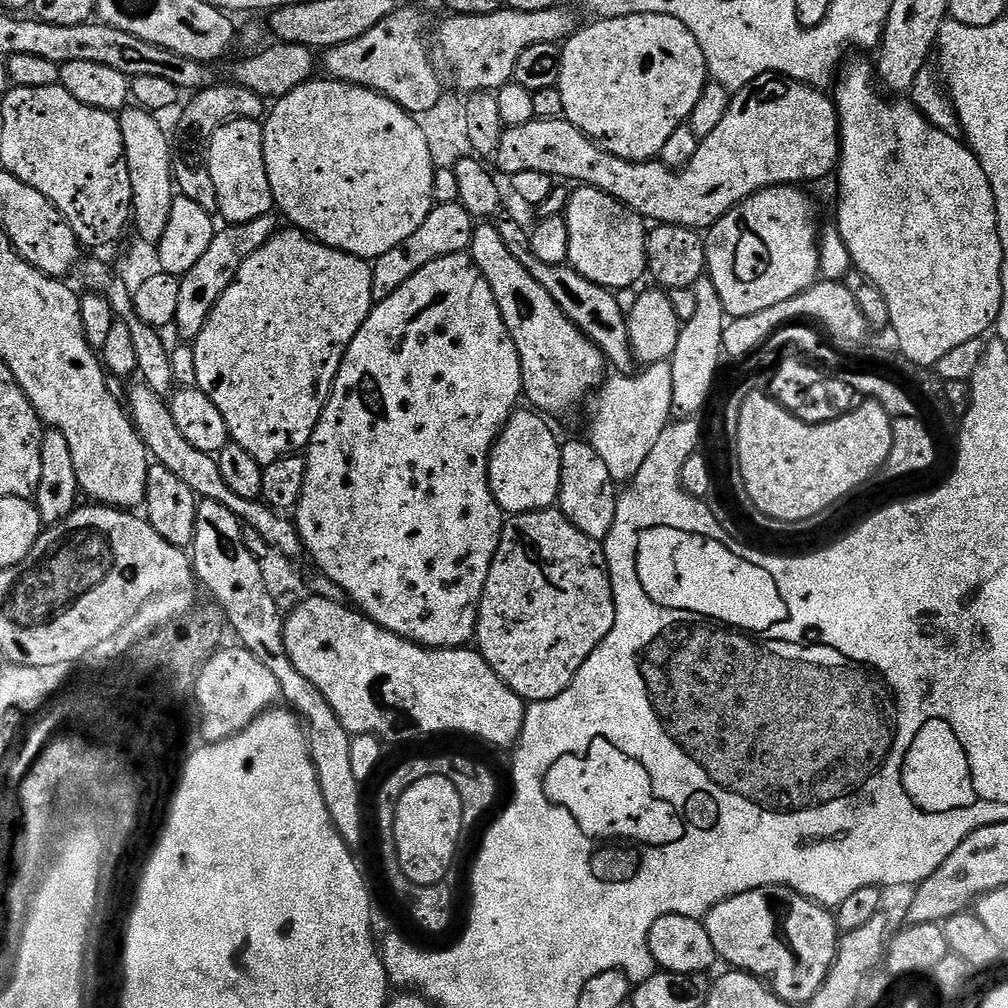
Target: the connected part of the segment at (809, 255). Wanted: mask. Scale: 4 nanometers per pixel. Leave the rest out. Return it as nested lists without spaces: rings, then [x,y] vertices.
[[[779,184],[777,188],[764,188],[761,192],[755,192],[750,198],[743,200],[741,204],[735,204],[725,216],[718,218],[718,222],[707,229],[704,245],[708,259],[706,274],[714,282],[714,290],[718,290],[718,298],[722,298],[722,306],[728,312],[729,317],[749,316],[758,314],[762,310],[770,310],[770,306],[778,306],[778,302],[786,302],[786,298],[794,298],[817,283],[820,276],[820,245],[818,232],[816,236],[816,212],[812,209],[811,198],[804,192],[807,191],[803,187],[791,184]]]

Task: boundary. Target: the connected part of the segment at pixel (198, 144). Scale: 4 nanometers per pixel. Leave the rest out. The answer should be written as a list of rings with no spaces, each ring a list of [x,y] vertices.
[[[217,82],[207,88],[199,89],[193,96],[196,97],[188,105],[186,105],[187,103],[183,105],[183,108],[185,107],[184,113],[181,114],[180,121],[176,124],[176,136],[174,132],[174,139],[171,141],[172,175],[179,195],[190,198],[190,202],[198,202],[198,206],[202,206],[202,210],[215,213],[218,209],[218,193],[214,190],[214,178],[210,178],[206,144],[203,139],[200,141],[196,136],[210,138],[228,120],[260,120],[266,112],[266,101],[263,96],[254,94],[254,90],[246,90],[246,86],[238,86],[227,82]]]

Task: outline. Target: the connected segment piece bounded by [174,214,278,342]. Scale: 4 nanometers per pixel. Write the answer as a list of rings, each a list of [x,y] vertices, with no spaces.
[[[269,214],[262,218],[254,218],[245,224],[228,224],[221,227],[216,233],[214,242],[210,242],[206,254],[202,254],[202,258],[198,258],[198,262],[194,262],[194,266],[190,266],[188,273],[180,277],[178,314],[174,331],[182,339],[194,342],[198,338],[198,334],[202,334],[202,326],[206,326],[218,298],[222,298],[222,294],[228,289],[230,282],[234,282],[242,262],[246,262],[246,258],[250,258],[250,254],[254,254],[254,250],[261,248],[278,231],[275,219],[277,220],[275,215]]]

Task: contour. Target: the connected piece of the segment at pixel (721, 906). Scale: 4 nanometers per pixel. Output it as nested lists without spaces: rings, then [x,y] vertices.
[[[783,886],[755,888],[718,902],[718,906],[711,908],[707,916],[703,917],[702,923],[706,934],[710,934],[710,942],[714,942],[717,957],[728,963],[725,965],[741,972],[751,972],[790,1006],[807,1005],[814,994],[818,994],[822,982],[826,982],[832,964],[836,961],[838,929],[835,915],[825,905],[815,904]]]

